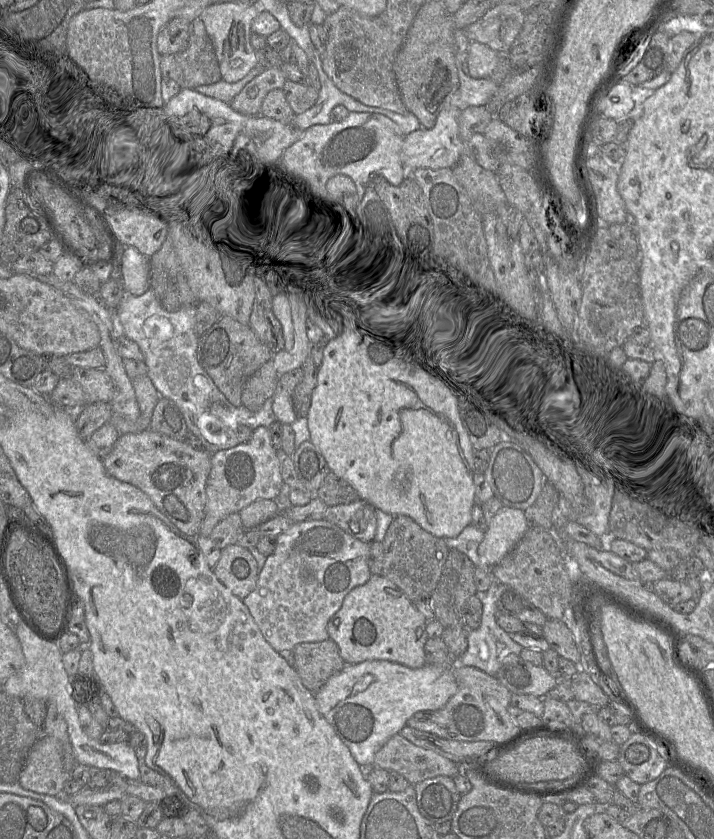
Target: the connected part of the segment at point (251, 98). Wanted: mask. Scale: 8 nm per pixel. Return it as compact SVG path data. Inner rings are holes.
M278 67L264 68L242 88L229 105L237 112L259 115L261 103L266 94L273 89L282 89L286 80Z

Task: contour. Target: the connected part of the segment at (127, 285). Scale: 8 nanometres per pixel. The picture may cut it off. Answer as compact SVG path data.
M127 246L122 254L123 287L135 296L150 288L150 261L137 248Z

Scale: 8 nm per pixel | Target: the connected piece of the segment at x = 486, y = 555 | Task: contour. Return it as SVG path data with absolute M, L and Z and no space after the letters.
M503 507L491 520L478 555L489 566L499 563L521 540L529 526L522 510Z

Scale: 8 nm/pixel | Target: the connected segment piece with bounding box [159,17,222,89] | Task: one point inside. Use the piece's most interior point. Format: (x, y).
(196, 65)

